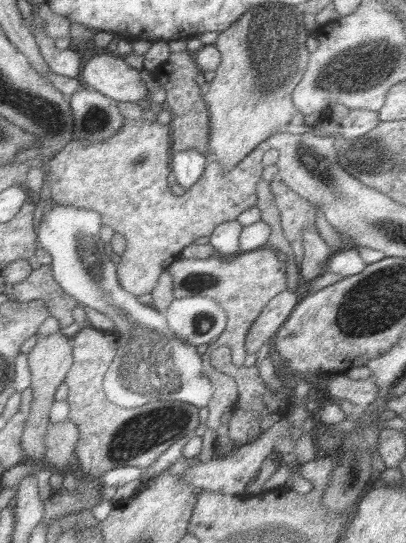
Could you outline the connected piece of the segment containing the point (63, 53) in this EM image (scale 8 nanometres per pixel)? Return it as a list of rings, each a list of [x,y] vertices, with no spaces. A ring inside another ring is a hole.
[[[35,34],[35,42],[39,46],[39,52],[43,60],[47,62],[51,74],[55,76],[67,76],[69,80],[79,80],[81,74],[81,54],[75,50],[57,50],[55,42],[51,38],[45,38],[41,34]]]

